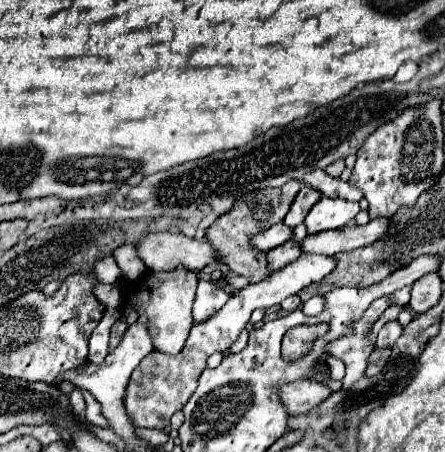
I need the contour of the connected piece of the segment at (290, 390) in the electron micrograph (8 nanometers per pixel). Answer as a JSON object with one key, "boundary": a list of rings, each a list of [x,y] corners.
{"boundary":[[[292,382],[280,390],[280,398],[284,398],[284,406],[288,406],[290,416],[308,414],[314,406],[324,402],[332,394],[332,390],[322,382]]]}

